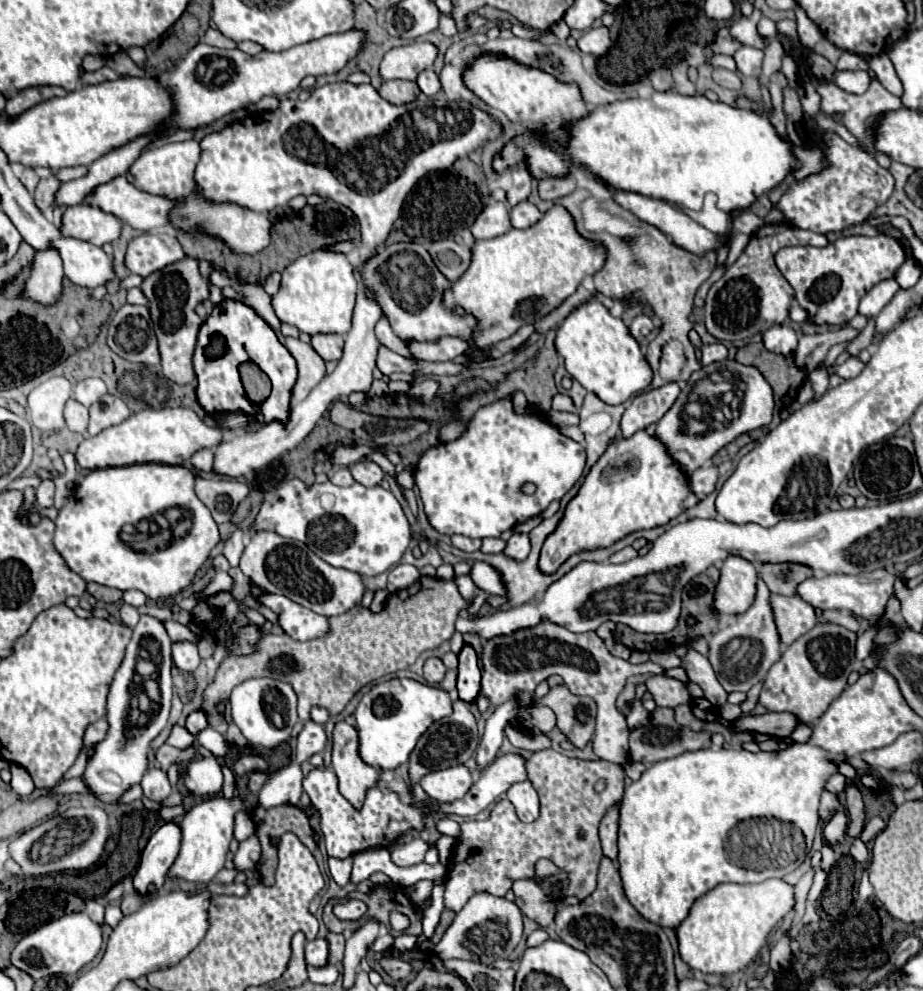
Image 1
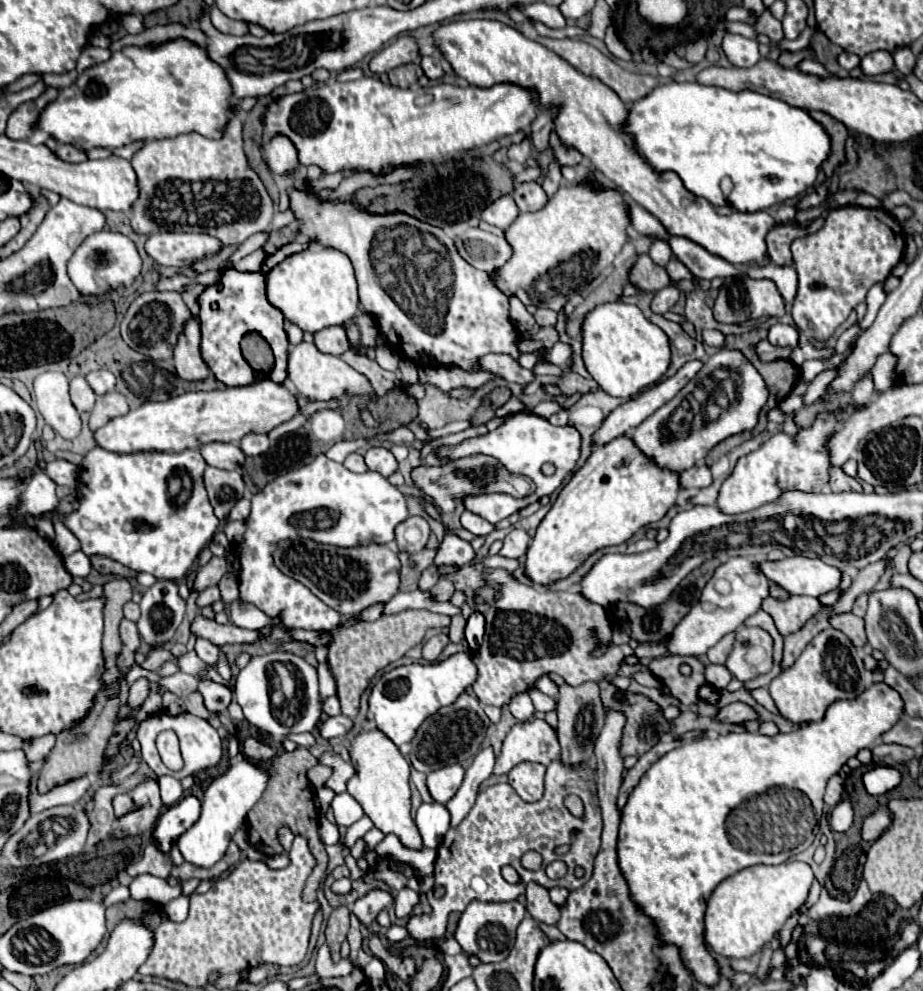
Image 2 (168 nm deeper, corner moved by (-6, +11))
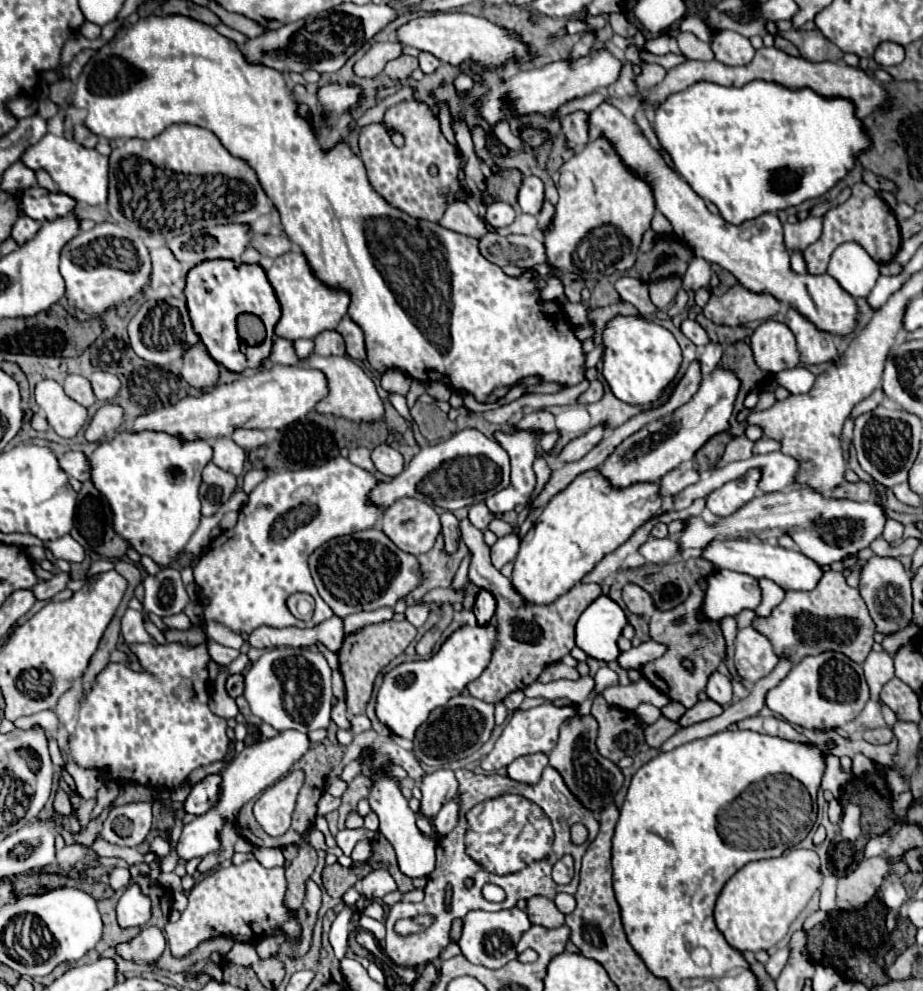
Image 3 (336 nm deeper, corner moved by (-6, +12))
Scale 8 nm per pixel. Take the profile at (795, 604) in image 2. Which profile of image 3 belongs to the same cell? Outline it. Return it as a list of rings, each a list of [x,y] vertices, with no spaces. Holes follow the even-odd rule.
[[[825,575],[813,591],[787,591],[783,603],[767,619],[755,619],[753,625],[763,633],[779,657],[799,663],[807,655],[823,651],[841,651],[857,663],[863,663],[873,647],[875,625],[857,589],[849,587],[837,575]]]

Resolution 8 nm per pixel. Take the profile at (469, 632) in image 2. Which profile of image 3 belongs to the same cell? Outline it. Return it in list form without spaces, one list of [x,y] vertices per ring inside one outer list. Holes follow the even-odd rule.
[[[479,591],[473,613],[477,617],[477,625],[481,625],[481,627],[489,625],[491,617],[495,613],[495,599],[493,599],[493,595],[489,591]]]

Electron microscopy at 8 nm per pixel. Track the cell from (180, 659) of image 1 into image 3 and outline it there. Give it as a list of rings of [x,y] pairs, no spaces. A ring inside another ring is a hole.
[[[207,639],[207,651],[209,651],[209,657],[219,663],[219,665],[229,665],[235,657],[239,657],[239,651],[237,649],[229,649],[229,647],[223,647],[219,643],[215,643],[213,639]]]

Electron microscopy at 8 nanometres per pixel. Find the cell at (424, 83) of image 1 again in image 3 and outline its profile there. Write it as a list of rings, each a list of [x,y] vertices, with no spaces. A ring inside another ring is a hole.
[[[421,53],[419,55],[419,67],[425,75],[431,75],[435,73],[435,69],[439,67],[439,59],[435,55],[429,55],[429,53]]]

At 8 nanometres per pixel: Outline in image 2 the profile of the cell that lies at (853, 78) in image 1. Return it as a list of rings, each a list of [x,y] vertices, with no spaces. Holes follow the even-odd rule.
[[[877,50],[877,52],[871,52],[869,56],[865,56],[861,60],[861,68],[867,76],[875,76],[875,74],[883,74],[883,72],[889,72],[895,68],[895,62],[893,62],[893,56],[885,50]]]

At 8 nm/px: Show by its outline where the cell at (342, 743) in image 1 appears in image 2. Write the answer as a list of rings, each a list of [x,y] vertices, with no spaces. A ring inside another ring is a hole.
[[[361,732],[351,744],[351,756],[356,773],[347,782],[347,792],[359,802],[363,812],[383,834],[399,836],[401,844],[411,850],[421,850],[423,842],[411,818],[411,790],[409,790],[409,762],[399,748],[383,732]]]

